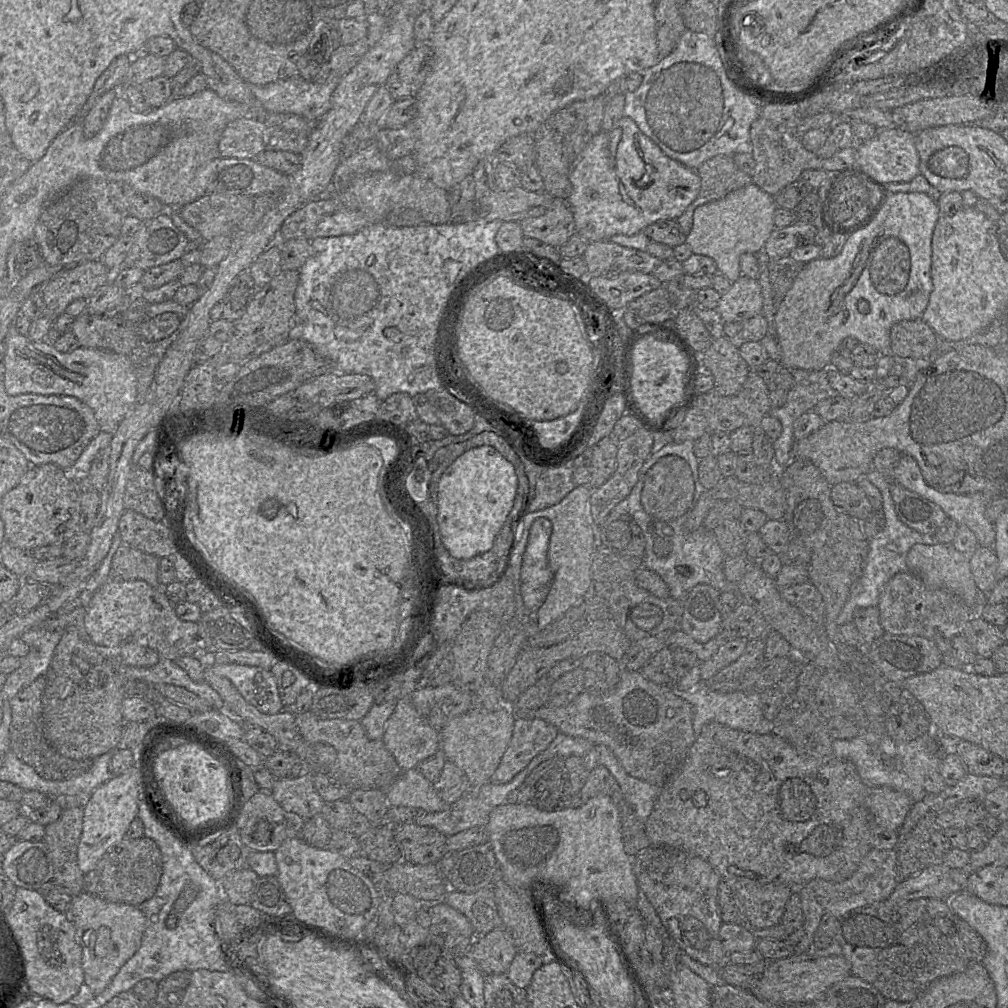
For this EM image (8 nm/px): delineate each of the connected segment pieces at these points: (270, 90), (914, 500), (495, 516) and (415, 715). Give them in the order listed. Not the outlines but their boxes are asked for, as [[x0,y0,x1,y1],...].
[[250,78,341,122],[890,482,947,535],[437,446,517,559],[382,696,441,771]]

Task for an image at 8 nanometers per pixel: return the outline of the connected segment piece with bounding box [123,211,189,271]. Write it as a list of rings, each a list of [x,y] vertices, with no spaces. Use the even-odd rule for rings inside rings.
[[[168,211],[148,222],[133,235],[133,245],[123,267],[136,267],[144,271],[178,260],[182,257],[188,238],[174,224]]]

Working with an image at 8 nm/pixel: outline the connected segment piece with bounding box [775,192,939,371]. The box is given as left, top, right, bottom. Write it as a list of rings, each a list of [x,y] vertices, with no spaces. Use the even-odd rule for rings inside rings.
[[[889,193],[889,196],[878,212],[876,217],[858,231],[847,237],[842,251],[833,258],[818,258],[805,264],[804,268],[796,277],[792,287],[778,306],[775,314],[775,328],[777,343],[780,350],[780,362],[783,367],[790,370],[828,370],[833,353],[846,338],[855,338],[859,343],[874,347],[880,354],[890,353],[890,329],[903,320],[914,320],[922,317],[932,291],[931,258],[932,258],[932,235],[939,219],[939,209],[935,195],[925,193]]]

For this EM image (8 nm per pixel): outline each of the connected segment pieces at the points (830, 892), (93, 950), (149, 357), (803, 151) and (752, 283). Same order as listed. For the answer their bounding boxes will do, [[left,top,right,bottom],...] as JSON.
[[804,849,898,919],[69,891,146,992],[72,298,190,402],[750,117,856,196],[717,275,763,323]]

